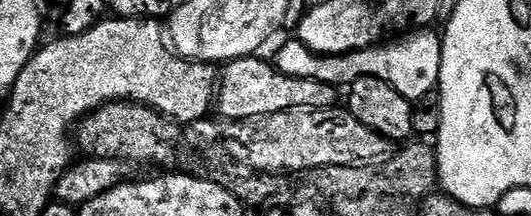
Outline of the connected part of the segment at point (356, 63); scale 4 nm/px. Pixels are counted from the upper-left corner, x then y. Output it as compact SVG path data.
M417 28L384 44L374 44L365 50L357 50L354 54L317 54L314 50L308 50L302 42L290 40L278 48L277 55L272 55L271 61L279 72L287 76L319 80L323 84L338 88L348 88L360 78L378 78L391 84L391 88L395 88L399 96L415 103L423 96L434 93L441 80L442 35L438 31L436 34L435 31L433 28Z

